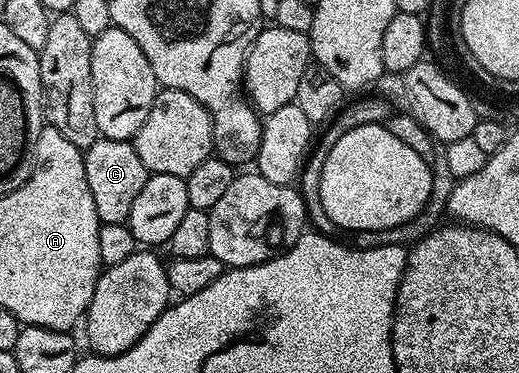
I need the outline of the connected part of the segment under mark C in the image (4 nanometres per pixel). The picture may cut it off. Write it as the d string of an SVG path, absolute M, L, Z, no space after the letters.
M97 139L83 152L83 161L85 178L89 178L89 190L93 194L93 206L97 206L100 224L126 224L129 209L149 175L145 162L137 158L134 143L129 140Z

